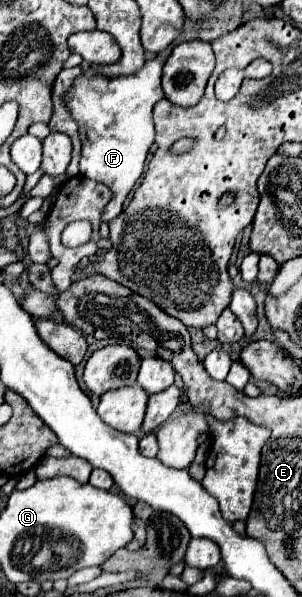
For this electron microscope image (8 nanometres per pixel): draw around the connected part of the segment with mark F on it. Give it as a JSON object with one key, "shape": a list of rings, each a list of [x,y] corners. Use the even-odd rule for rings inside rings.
{"shape":[[[157,55],[157,57],[149,59],[143,65],[143,69],[139,69],[133,75],[125,75],[125,77],[101,75],[91,65],[87,71],[81,71],[77,75],[77,79],[73,81],[71,89],[61,95],[63,105],[67,107],[67,111],[71,113],[71,117],[79,125],[79,137],[81,137],[81,143],[83,143],[81,175],[85,175],[85,177],[89,177],[89,179],[93,179],[97,183],[107,185],[111,189],[111,193],[113,193],[113,201],[109,201],[109,205],[105,205],[105,209],[101,213],[101,221],[105,221],[105,223],[121,213],[125,197],[129,195],[135,181],[143,173],[145,157],[147,157],[147,151],[153,145],[153,137],[155,137],[151,111],[153,111],[153,105],[163,99],[163,89],[161,89],[161,69],[163,69],[163,65],[165,65],[165,59],[161,55]]]}

